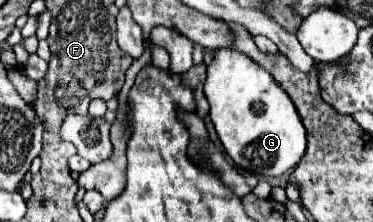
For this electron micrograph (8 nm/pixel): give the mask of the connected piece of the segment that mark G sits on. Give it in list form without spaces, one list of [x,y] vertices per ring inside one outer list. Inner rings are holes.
[[[229,47],[217,49],[213,53],[213,61],[207,65],[203,91],[219,141],[237,165],[249,163],[247,169],[251,173],[281,177],[301,161],[307,139],[299,113],[289,95],[275,83],[271,73],[259,67],[251,57]],[[257,103],[263,105],[261,111],[255,111]]]

